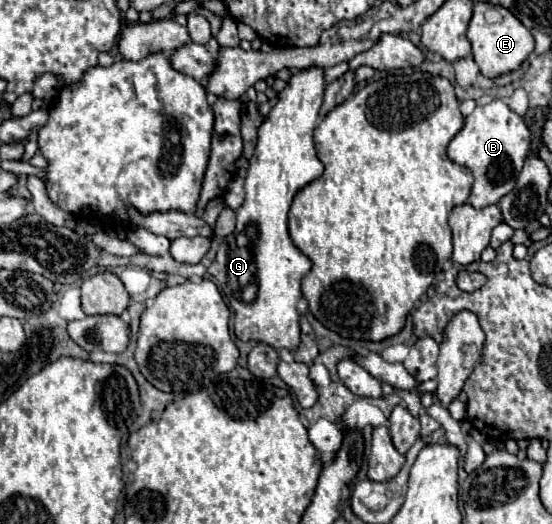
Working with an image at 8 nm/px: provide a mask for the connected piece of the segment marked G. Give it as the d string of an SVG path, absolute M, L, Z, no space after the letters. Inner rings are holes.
M309 67L289 79L285 91L279 93L277 105L267 115L267 121L259 127L259 141L253 157L249 159L249 173L245 179L245 201L237 215L235 231L219 245L215 261L209 265L209 275L221 287L225 301L229 301L235 311L235 335L241 341L259 341L277 351L289 349L295 351L301 343L299 311L297 303L301 299L301 279L313 267L311 259L303 255L291 241L287 227L287 213L293 203L293 197L307 187L311 181L323 175L323 163L319 161L313 145L313 129L319 121L319 107L323 101L325 81L321 67Z

